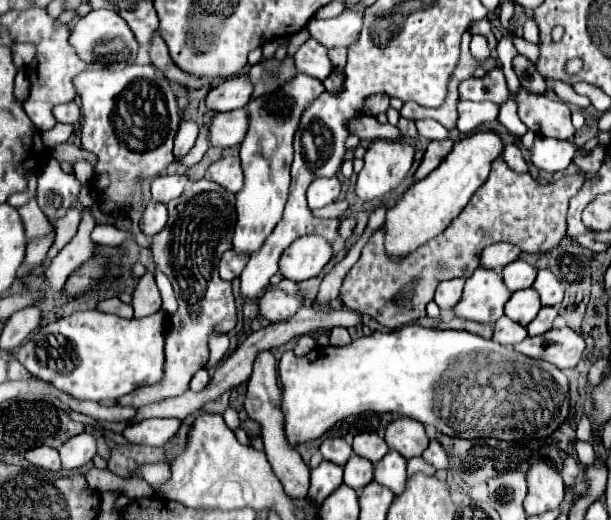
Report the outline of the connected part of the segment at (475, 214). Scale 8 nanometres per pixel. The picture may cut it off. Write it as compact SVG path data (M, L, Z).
M502 158L492 162L492 172L488 180L476 190L476 194L470 198L468 206L460 212L460 216L440 234L440 238L434 238L420 246L414 254L404 258L402 262L392 262L382 248L382 230L378 230L368 244L362 250L360 260L352 266L352 270L346 274L344 284L340 288L340 300L350 308L360 314L368 314L376 322L388 326L388 328L400 328L406 326L422 316L426 316L426 304L434 298L434 288L442 280L452 280L452 278L468 278L478 266L480 266L480 254L486 246L492 246L496 242L512 242L520 246L524 252L546 252L566 236L566 212L568 212L568 200L580 190L584 184L584 174L570 174L562 176L556 182L550 184L540 184L534 180L528 172L516 172L512 170Z

